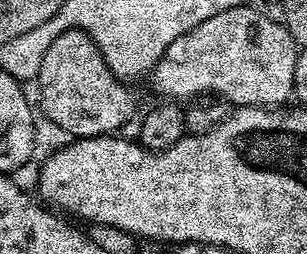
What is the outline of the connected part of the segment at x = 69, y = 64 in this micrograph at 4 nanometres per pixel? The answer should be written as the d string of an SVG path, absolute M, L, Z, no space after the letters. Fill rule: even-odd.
M82 30L60 32L52 44L48 44L48 52L44 52L44 60L40 60L40 72L36 79L38 98L42 101L42 110L46 118L54 126L59 126L64 133L74 138L100 138L121 131L122 126L135 117L134 94L123 79L117 78L104 60L100 48Z

